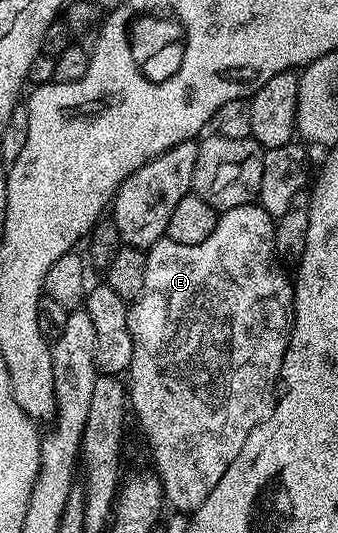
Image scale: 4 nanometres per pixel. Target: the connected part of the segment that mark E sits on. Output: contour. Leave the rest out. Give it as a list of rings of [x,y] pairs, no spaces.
[[[249,203],[236,209],[228,209],[218,216],[218,224],[208,237],[208,241],[200,241],[200,245],[180,245],[165,237],[157,239],[146,251],[146,268],[144,269],[144,289],[128,307],[128,333],[132,333],[132,361],[128,372],[128,403],[132,415],[138,418],[146,439],[150,442],[150,451],[154,454],[154,467],[158,480],[162,483],[162,493],[167,504],[174,506],[178,513],[192,513],[204,501],[208,501],[208,493],[216,489],[220,477],[228,473],[228,465],[236,461],[236,453],[244,449],[244,441],[248,441],[248,433],[256,429],[256,425],[270,414],[270,408],[276,402],[276,392],[280,387],[282,362],[290,344],[290,329],[294,309],[294,285],[291,276],[274,268],[276,252],[274,249],[275,220],[261,205]]]

